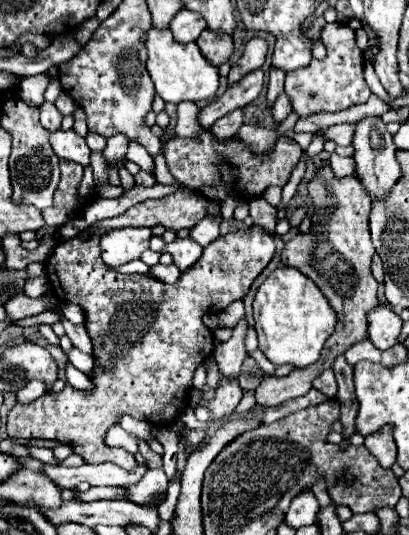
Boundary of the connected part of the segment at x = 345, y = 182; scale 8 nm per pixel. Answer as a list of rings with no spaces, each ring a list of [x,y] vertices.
[[[330,168],[318,170],[314,180],[308,184],[308,192],[310,192],[310,202],[312,202],[312,210],[314,210],[314,214],[312,214],[312,226],[314,228],[308,234],[296,234],[292,240],[288,240],[284,244],[282,264],[298,268],[300,272],[310,276],[310,280],[316,282],[316,286],[322,290],[322,294],[334,306],[334,310],[338,314],[338,326],[336,326],[336,332],[330,336],[328,344],[324,346],[324,352],[316,364],[310,364],[306,368],[296,368],[288,376],[282,376],[282,378],[278,378],[278,376],[264,376],[262,378],[260,386],[256,388],[256,402],[260,406],[276,406],[276,404],[286,402],[290,398],[304,396],[304,392],[308,392],[312,388],[312,380],[316,376],[320,376],[324,370],[332,368],[332,364],[338,356],[342,356],[350,346],[368,338],[368,312],[378,306],[378,282],[370,274],[370,260],[376,252],[374,252],[374,244],[368,236],[368,212],[370,212],[368,192],[352,176],[334,178]]]

